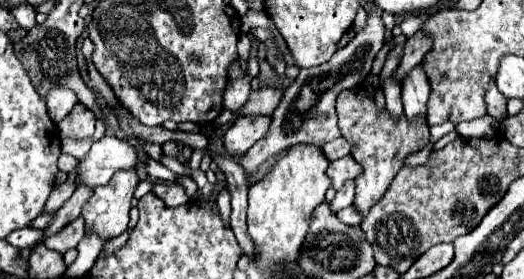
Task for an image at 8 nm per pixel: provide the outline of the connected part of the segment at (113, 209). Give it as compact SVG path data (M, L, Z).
M116 173L108 185L96 187L94 195L82 207L86 235L112 239L124 233L128 229L130 201L136 185L136 173Z

